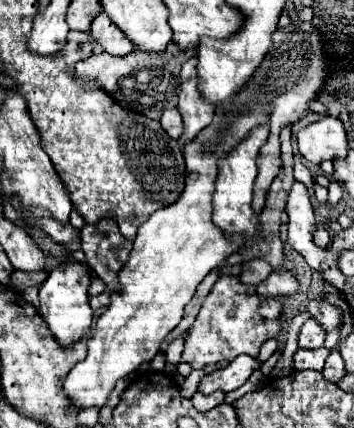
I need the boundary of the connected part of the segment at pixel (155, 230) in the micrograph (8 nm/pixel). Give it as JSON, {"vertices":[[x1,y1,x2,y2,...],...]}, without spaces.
{"vertices":[[293,17,289,27,273,33,273,45,261,63,261,71,257,71,233,99,215,111,209,127,205,127,191,143,185,145,187,183,181,197,173,205,153,213,139,227,129,259,117,277,119,289,105,289,111,303,95,323,93,337,87,341,87,357,69,371,63,383,63,391,71,401,71,411,85,411,91,407,103,409,117,381,137,371,143,363,149,363,159,353,161,341,181,321,183,307,191,301,203,277,233,253,233,243,229,243,221,235,221,229,217,229,211,221,211,195,213,181,217,177,217,159,235,147,237,139,243,139,253,127,267,123,269,115,271,135,257,161,259,175,253,197,253,207,259,213,265,205,265,193,281,169,281,127,307,115,311,111,307,101,315,99,325,83,329,69,321,49,323,43,311,23]]}

